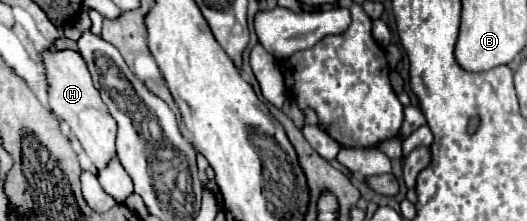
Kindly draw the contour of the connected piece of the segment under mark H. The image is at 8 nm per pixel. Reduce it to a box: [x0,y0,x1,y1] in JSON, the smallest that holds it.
[43,44,117,168]

